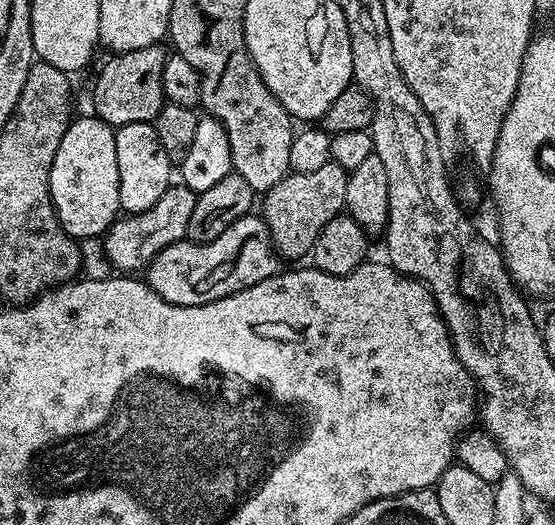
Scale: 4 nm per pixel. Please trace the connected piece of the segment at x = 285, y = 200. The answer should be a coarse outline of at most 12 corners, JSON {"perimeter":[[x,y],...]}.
{"perimeter":[[328,161],[264,192],[282,260],[306,258],[345,211],[347,172]]}

